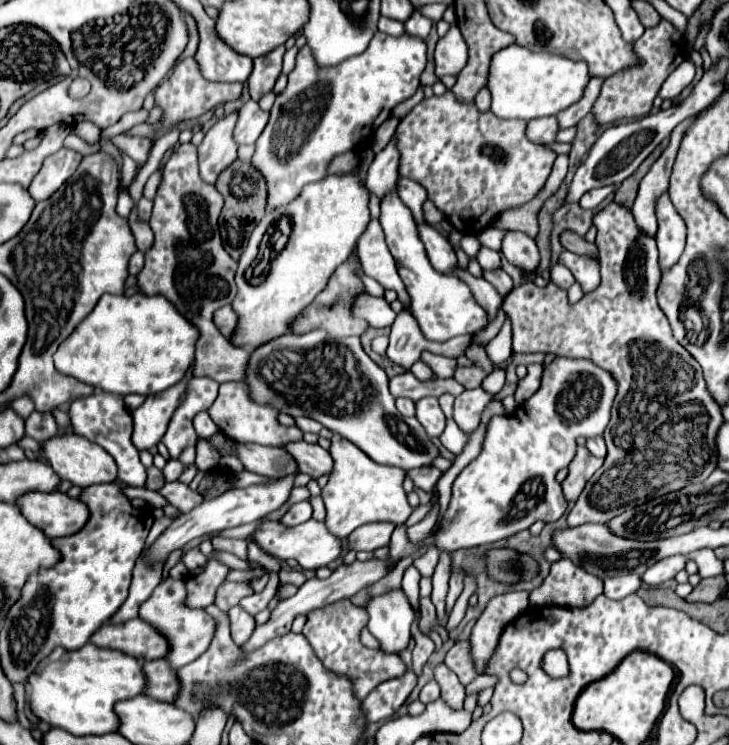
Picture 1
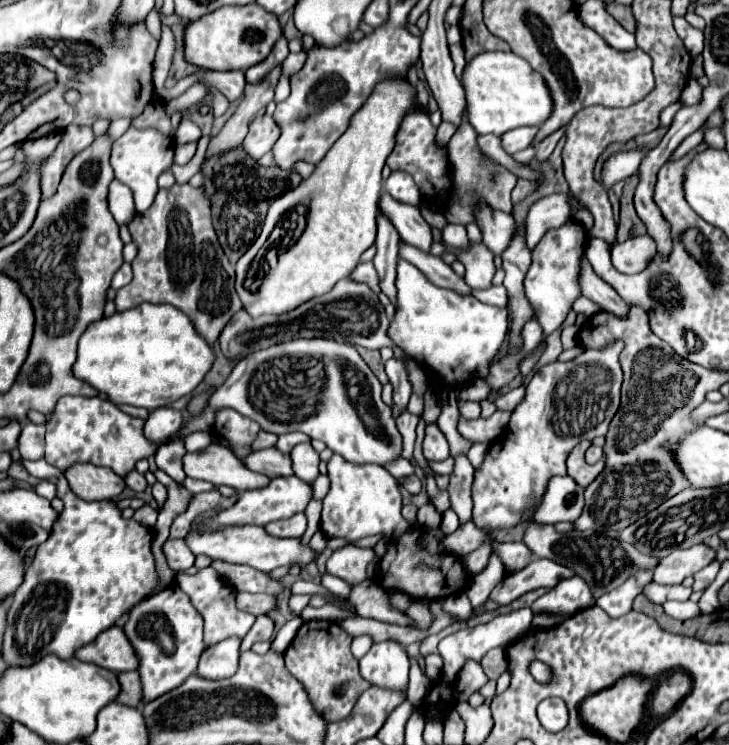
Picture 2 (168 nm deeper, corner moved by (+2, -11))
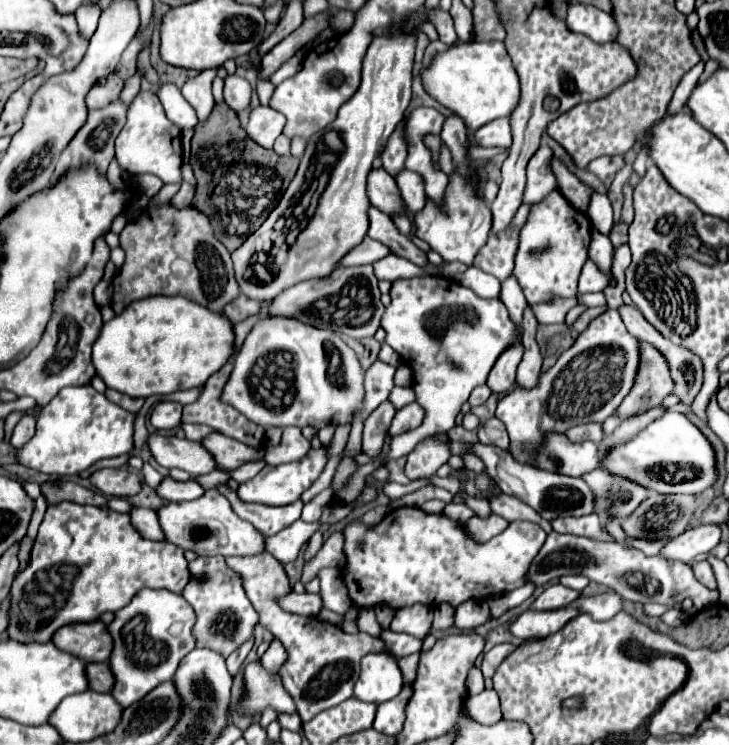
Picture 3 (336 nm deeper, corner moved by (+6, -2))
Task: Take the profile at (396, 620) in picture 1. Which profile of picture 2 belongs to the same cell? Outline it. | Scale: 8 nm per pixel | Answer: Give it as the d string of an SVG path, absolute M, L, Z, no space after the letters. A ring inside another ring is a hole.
M398 641L374 643L360 659L360 675L372 685L390 691L408 689L408 655Z

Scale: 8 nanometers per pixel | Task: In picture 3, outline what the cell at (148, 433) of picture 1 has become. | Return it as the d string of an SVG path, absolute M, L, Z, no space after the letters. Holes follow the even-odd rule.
M160 402L152 410L150 424L156 430L172 428L172 426L176 426L180 422L180 416L182 416L182 406L178 402Z

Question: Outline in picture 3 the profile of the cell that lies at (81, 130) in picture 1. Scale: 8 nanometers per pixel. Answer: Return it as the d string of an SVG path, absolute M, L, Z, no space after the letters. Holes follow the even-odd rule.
M110 74L108 78L96 82L86 96L86 108L88 110L106 108L110 102L118 100L118 96L122 92L122 86L124 86L124 82L116 74Z

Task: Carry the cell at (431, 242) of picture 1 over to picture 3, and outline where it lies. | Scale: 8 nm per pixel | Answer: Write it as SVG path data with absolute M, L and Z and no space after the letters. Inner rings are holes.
M372 170L372 174L368 176L368 198L372 206L378 206L378 210L382 210L384 214L400 214L406 216L406 202L396 186L396 180L384 170Z

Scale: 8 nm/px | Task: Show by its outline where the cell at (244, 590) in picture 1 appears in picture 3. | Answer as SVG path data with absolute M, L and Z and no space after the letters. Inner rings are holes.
M294 590L284 594L284 596L280 596L276 602L286 612L300 614L300 616L318 616L318 612L322 608L320 594L296 594Z

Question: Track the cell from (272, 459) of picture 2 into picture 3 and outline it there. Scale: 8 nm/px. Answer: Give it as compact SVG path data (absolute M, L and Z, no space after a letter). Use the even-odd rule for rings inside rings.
M210 434L202 444L216 458L220 470L234 470L248 460L264 460L264 448L256 450L252 446L244 446L244 442L236 442L224 434Z

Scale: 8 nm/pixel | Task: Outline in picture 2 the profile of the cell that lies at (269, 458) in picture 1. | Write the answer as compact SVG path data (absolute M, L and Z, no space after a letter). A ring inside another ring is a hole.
M208 445L200 451L186 453L182 457L182 465L186 477L210 481L216 487L228 485L240 493L248 489L262 489L270 481L260 473L248 471L230 449L220 445Z

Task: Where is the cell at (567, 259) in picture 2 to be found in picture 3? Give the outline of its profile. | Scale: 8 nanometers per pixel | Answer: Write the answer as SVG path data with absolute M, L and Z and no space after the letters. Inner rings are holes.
M558 190L532 206L526 226L520 232L520 246L514 266L514 276L518 278L530 306L548 302L552 298L576 296L578 276L588 256L590 230L590 218L584 212L576 210L570 200L566 200Z

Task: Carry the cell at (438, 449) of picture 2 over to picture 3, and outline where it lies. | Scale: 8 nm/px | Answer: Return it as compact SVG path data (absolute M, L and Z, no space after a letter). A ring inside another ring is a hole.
M434 434L432 438L424 438L416 444L416 448L408 454L406 476L410 480L420 480L436 474L436 470L448 462L448 434ZM440 438L440 442L436 442Z

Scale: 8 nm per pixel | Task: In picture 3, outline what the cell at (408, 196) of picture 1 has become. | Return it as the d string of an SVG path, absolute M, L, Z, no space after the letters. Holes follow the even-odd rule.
M402 122L398 124L398 128L394 130L394 134L388 140L388 146L382 152L382 164L384 170L392 176L396 176L400 170L404 170L404 162L406 162L406 146L404 146L404 138L402 138Z

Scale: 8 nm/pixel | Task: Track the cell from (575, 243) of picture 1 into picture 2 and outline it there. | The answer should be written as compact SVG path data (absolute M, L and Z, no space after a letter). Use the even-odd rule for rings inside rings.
M584 257L584 267L582 267L582 275L580 275L580 285L582 285L582 295L592 299L594 303L598 303L604 311L610 311L612 315L616 315L620 319L628 317L628 305L620 299L620 295L616 295L616 291L612 291L612 287L608 287L608 283L604 283L592 271L592 267L588 267L586 257Z

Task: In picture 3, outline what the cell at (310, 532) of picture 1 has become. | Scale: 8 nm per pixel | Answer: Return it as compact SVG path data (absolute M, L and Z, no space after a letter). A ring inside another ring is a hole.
M216 488L206 490L204 496L192 502L166 504L156 514L166 538L172 544L184 550L194 550L200 556L252 556L266 552L266 536L260 534L260 530L256 530L252 524L238 518L230 506L230 500Z

